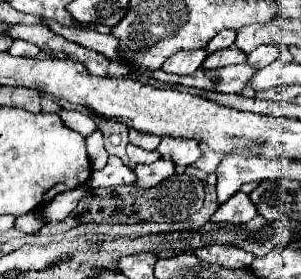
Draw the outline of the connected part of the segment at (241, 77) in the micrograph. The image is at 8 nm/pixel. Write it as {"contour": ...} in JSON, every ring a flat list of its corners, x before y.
{"contour":[[248,63,242,65,228,65,222,69,198,69,190,77,178,77,178,75,166,75,164,71,146,71,148,77,154,77,164,83,180,83,188,89,198,89,198,91,214,91,214,93,242,93,250,79,254,77,256,69,250,67]]}

